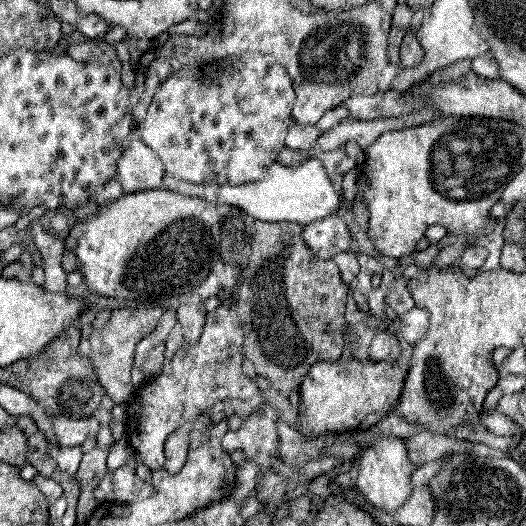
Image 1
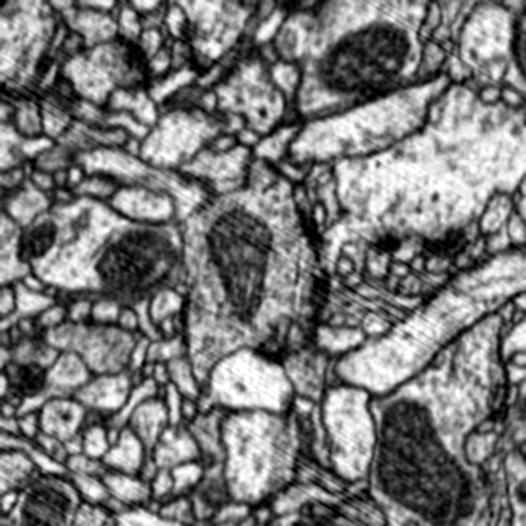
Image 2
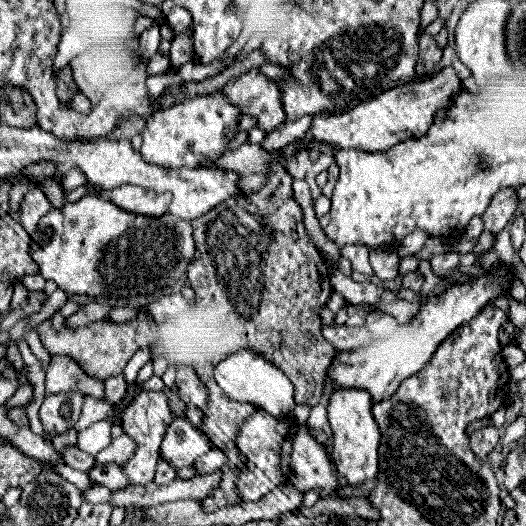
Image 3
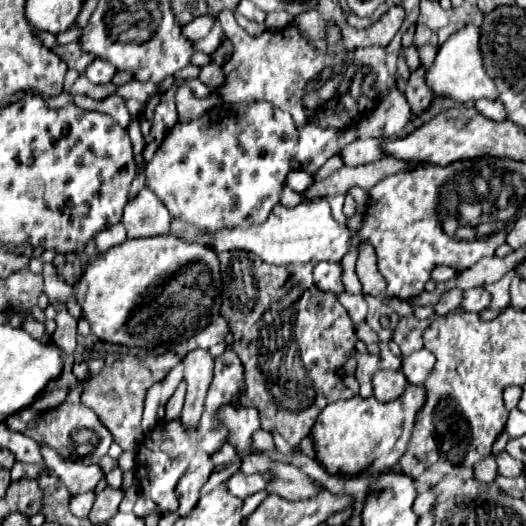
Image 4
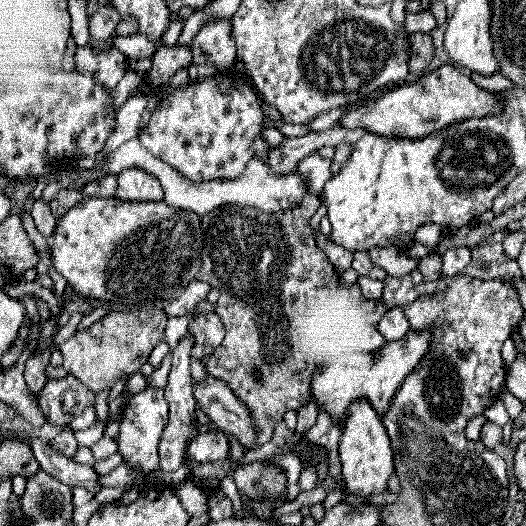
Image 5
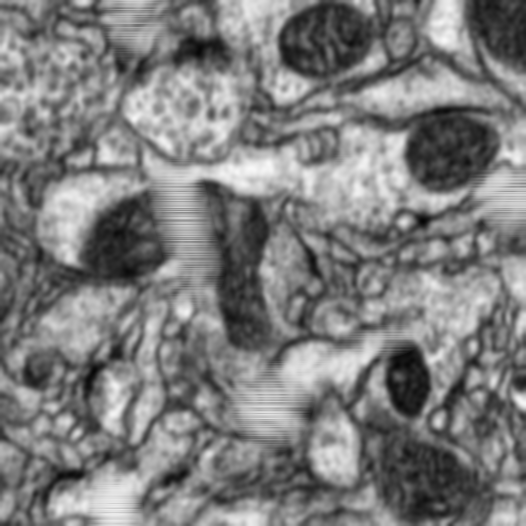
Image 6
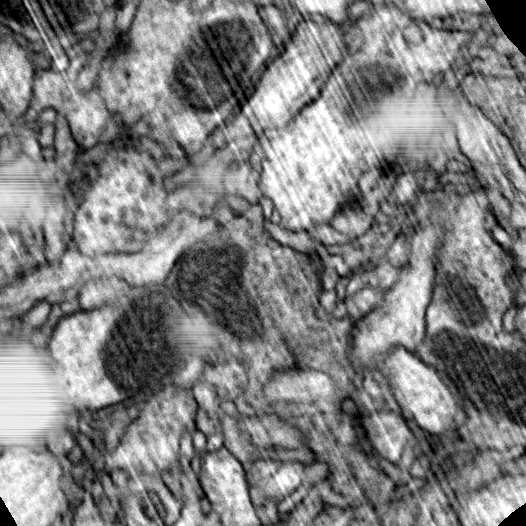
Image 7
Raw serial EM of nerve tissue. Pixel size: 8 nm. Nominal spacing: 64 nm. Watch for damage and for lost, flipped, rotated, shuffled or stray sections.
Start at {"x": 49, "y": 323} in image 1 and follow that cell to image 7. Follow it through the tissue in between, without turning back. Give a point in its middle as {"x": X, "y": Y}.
{"x": 15, "y": 496}

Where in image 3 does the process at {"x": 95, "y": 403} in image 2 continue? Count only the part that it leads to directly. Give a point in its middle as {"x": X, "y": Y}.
{"x": 116, "y": 386}

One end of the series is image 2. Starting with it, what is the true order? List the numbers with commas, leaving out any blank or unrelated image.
2, 3, 7, 5, 6, 4, 1

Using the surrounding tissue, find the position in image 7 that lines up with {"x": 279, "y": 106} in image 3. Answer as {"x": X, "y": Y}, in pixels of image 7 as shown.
{"x": 178, "y": 143}

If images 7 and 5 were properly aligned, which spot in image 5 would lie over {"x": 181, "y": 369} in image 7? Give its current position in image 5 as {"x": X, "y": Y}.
{"x": 166, "y": 301}

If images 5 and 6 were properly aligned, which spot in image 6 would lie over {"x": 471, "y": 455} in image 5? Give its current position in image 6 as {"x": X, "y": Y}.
{"x": 433, "y": 446}

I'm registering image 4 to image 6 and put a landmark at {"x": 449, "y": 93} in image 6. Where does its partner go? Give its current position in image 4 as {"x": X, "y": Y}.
{"x": 474, "y": 142}

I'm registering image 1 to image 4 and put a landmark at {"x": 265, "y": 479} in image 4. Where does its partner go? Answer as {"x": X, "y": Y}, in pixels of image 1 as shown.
{"x": 254, "y": 436}

